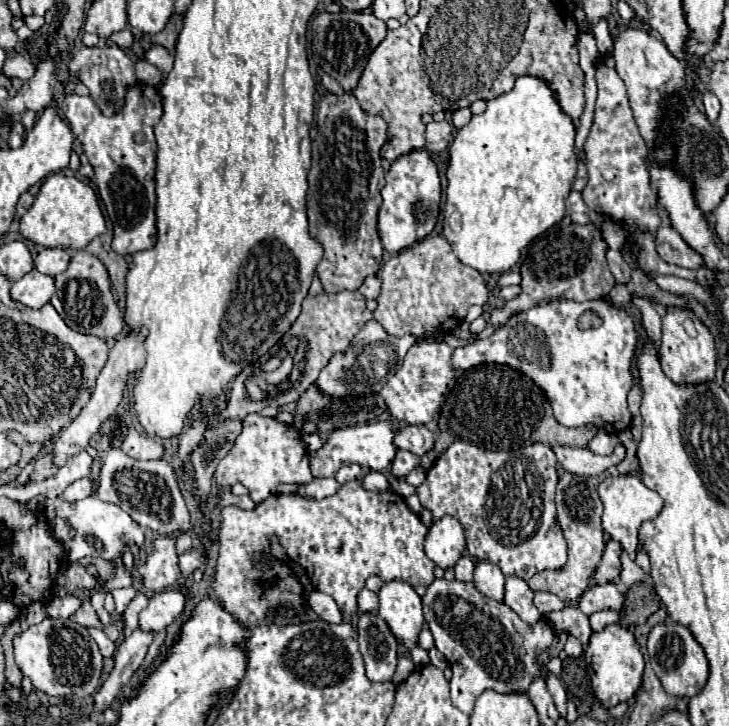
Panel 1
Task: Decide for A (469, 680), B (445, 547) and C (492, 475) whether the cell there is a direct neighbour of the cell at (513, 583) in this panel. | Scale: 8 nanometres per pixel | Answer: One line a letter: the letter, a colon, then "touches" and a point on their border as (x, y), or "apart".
A: touches (530, 623)
B: apart
C: touches (517, 577)

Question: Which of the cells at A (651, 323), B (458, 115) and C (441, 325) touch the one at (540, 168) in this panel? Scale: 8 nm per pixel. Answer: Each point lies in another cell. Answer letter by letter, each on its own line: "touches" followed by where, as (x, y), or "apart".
A: apart
B: touches (465, 124)
C: touches (461, 260)

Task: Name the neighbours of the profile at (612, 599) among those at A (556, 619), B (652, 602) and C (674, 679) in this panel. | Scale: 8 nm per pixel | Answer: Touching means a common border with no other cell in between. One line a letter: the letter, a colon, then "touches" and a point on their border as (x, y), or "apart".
A: touches (581, 610)
B: touches (623, 602)
C: apart

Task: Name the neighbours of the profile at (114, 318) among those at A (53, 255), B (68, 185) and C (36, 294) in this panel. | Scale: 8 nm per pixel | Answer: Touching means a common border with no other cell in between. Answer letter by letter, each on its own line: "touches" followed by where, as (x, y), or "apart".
A: touches (67, 266)
B: touches (79, 249)
C: touches (54, 291)

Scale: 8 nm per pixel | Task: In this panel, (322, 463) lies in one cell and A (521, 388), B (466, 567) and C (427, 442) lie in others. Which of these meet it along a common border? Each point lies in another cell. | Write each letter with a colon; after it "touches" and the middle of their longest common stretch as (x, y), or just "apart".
A: apart
B: apart
C: touches (393, 438)

